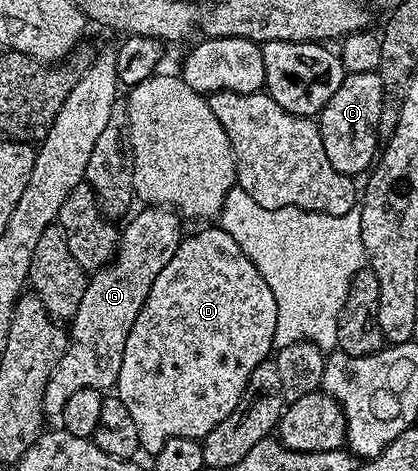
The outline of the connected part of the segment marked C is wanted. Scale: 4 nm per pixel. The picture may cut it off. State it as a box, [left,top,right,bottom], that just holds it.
[318,71,384,178]

